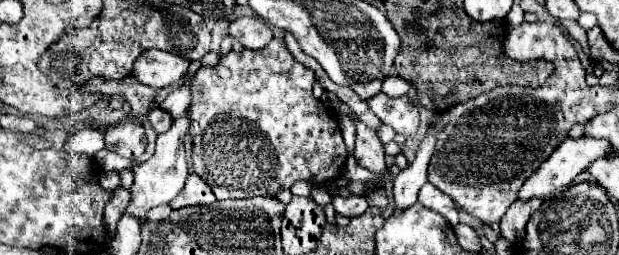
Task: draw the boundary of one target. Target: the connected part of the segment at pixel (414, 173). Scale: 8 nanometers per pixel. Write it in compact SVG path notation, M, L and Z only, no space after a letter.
M428 126L426 138L422 140L414 162L394 178L394 206L408 208L418 200L418 190L426 182L426 168L430 164L436 146L436 128Z

